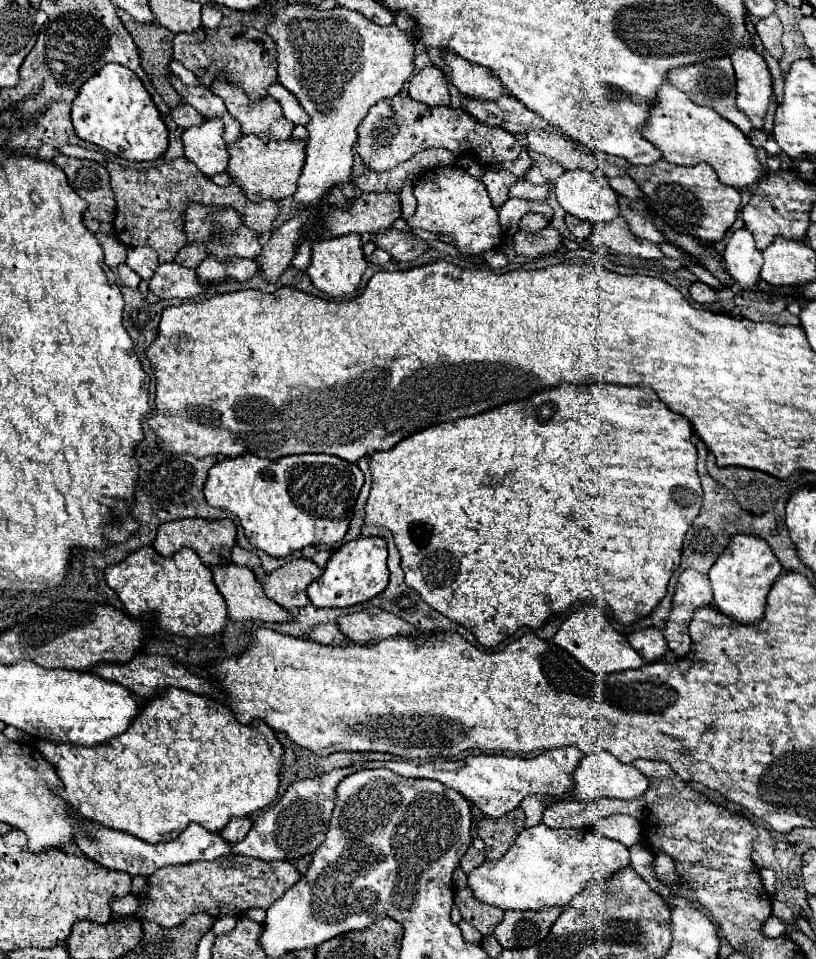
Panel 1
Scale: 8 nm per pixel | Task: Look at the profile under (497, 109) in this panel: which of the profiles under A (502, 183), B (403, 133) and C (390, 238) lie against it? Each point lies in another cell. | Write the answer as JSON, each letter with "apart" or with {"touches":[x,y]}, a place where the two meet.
{"A":"apart","B":{"touches":[487,123]},"C":"apart"}

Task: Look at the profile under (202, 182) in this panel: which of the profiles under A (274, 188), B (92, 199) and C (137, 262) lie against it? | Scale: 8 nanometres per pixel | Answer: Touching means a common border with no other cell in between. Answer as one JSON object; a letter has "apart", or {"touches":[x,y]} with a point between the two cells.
{"A":{"touches":[247,195]},"B":{"touches":[112,191]},"C":{"touches":[148,247]}}

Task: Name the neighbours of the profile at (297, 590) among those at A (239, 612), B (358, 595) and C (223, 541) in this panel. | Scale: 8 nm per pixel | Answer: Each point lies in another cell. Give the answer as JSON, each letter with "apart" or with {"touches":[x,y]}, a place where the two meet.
{"A":{"touches":[272,599]},"B":{"touches":[310,584]},"C":"apart"}

